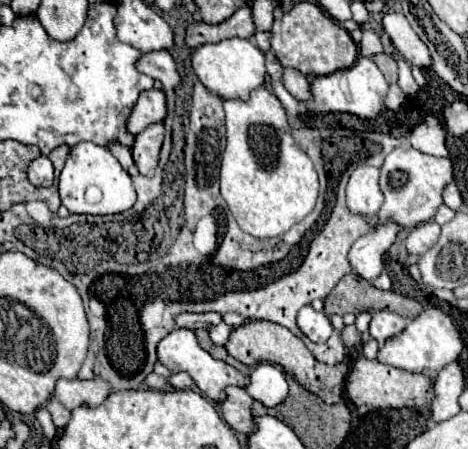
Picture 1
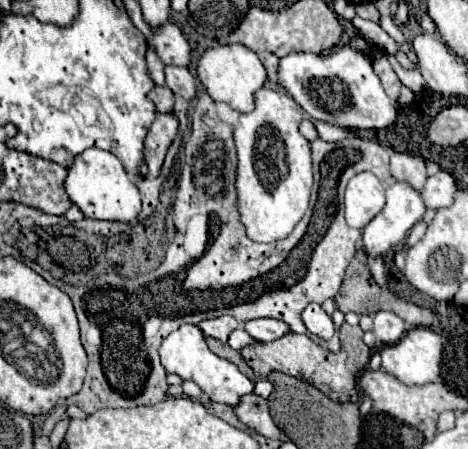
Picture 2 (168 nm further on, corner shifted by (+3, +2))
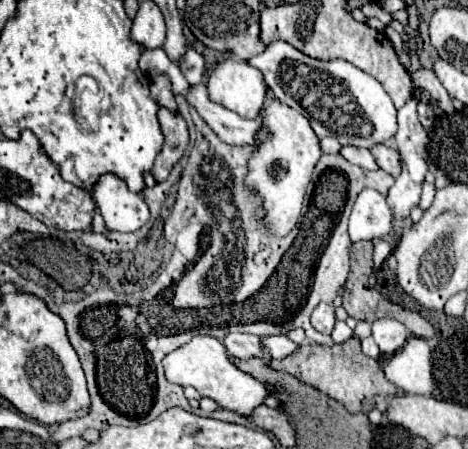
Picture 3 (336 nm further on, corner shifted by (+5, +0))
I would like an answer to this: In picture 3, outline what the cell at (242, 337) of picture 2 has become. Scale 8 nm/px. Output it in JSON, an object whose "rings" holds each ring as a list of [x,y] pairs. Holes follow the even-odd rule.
{"rings":[[[261,336],[261,346],[271,354],[271,358],[285,358],[287,354],[297,350],[297,344],[287,340],[285,336]]]}

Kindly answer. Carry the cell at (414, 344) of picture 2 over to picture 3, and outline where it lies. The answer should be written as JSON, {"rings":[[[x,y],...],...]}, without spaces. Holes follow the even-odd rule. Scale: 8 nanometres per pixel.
{"rings":[[[411,336],[401,350],[397,350],[383,364],[385,378],[409,394],[429,396],[435,388],[431,348],[425,338]]]}

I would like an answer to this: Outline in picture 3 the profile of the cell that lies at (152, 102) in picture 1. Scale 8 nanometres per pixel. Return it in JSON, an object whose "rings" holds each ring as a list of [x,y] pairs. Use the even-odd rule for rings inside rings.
{"rings":[[[167,76],[153,78],[153,82],[151,82],[151,98],[159,106],[163,106],[163,108],[167,108],[171,112],[177,110],[177,104],[175,104],[175,98],[173,98],[173,92],[171,92],[171,84],[169,84]]]}

